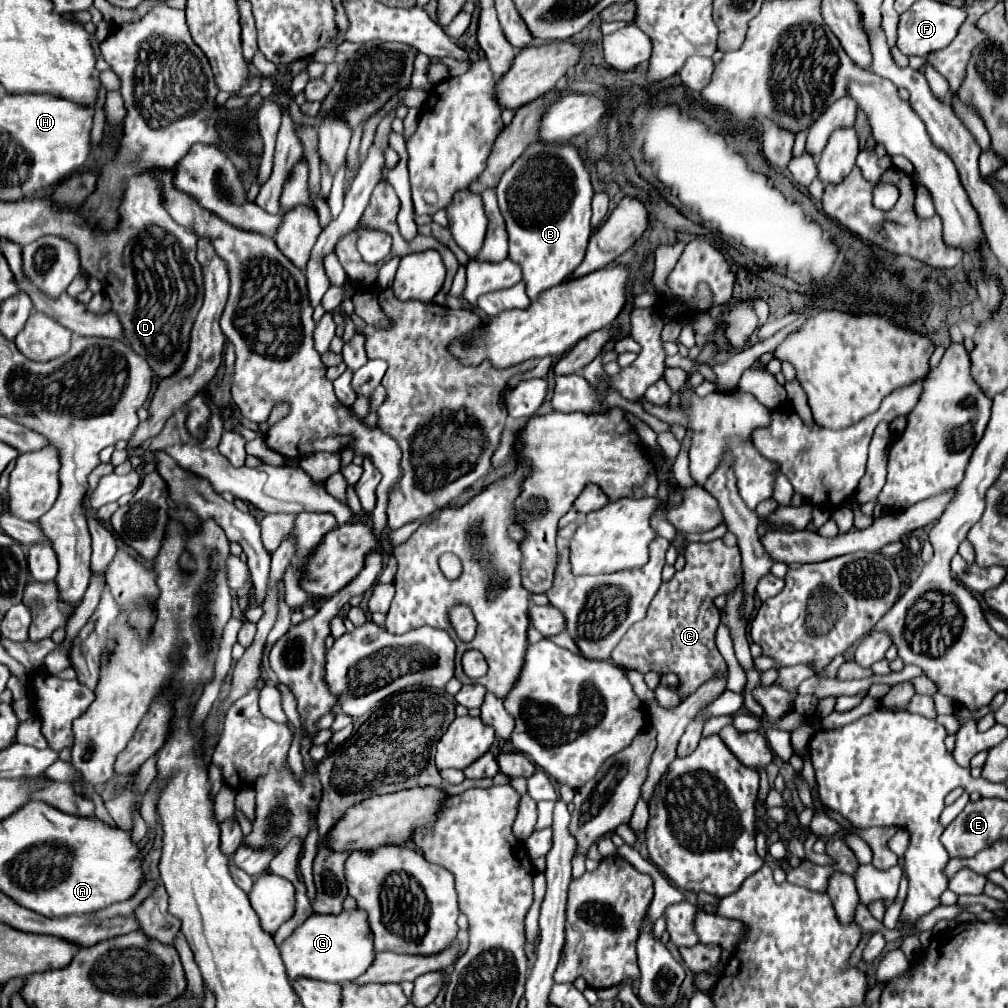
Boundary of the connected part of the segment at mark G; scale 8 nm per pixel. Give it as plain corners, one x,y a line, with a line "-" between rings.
361,909
343,911
337,917
307,917
305,923
279,945
279,951
285,961
289,981
309,977
341,985
345,981
355,981
361,973
365,973
375,957
373,937
369,933
369,925
365,925
365,913
361,913

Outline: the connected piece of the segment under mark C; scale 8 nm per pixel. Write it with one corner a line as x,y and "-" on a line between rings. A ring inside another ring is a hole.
723,539
711,543
689,543
685,549
685,561
685,569
677,571
669,583
659,587
645,619
625,633
611,653
611,661
623,669
635,669
639,673
675,673
679,677
677,691
681,695
691,695
703,683
727,671
715,645
719,609
713,605
713,599
739,587
743,581
743,569
739,547
727,547

